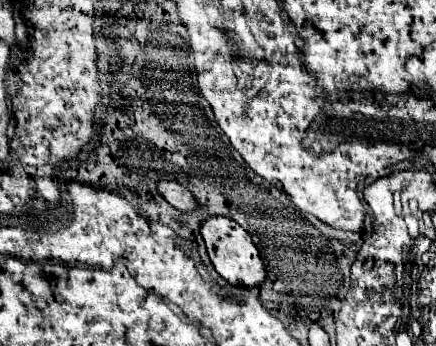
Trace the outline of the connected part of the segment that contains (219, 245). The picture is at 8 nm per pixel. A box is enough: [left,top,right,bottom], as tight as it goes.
[201,217,267,287]

